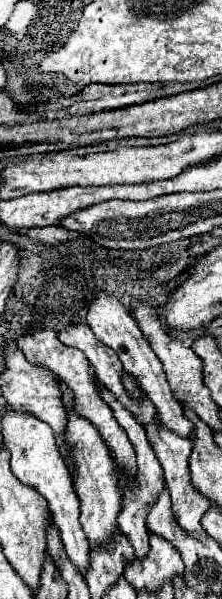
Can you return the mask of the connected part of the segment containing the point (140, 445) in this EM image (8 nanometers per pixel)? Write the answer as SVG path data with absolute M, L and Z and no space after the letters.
M101 390L101 396L103 396L103 400L111 406L115 420L117 420L119 426L127 432L127 436L129 436L133 448L135 448L135 454L137 454L137 468L139 468L139 470L137 470L137 488L135 488L135 490L129 488L129 480L123 476L121 468L117 468L117 470L119 470L119 476L121 476L121 478L119 478L119 486L123 486L123 514L119 514L119 528L123 530L123 534L127 536L127 540L131 542L131 546L135 548L135 556L137 556L137 558L145 558L145 556L149 554L149 530L147 530L147 526L145 526L145 520L147 520L147 514L151 512L151 508L155 506L155 502L157 502L161 490L165 488L163 470L161 470L161 466L159 466L159 460L155 458L155 452L153 452L151 444L147 442L147 436L145 436L143 426L139 426L139 424L131 418L131 414L127 414L127 410L123 410L123 406L119 406L119 402L115 402L115 398L111 398L111 394L107 394L105 390Z

